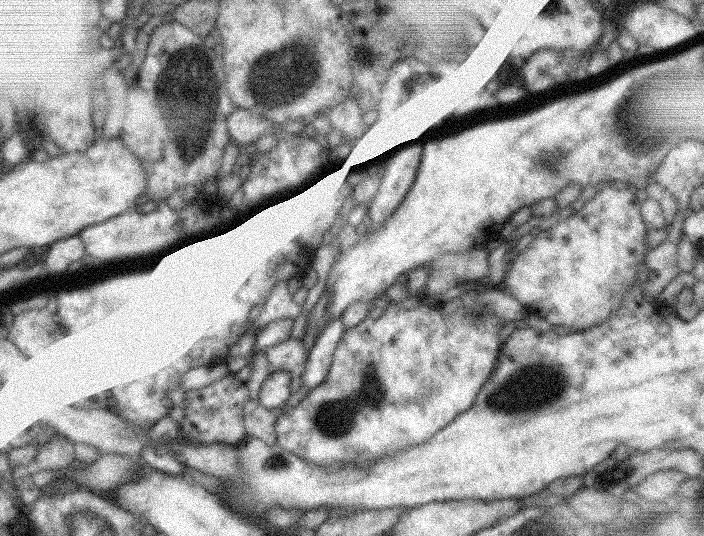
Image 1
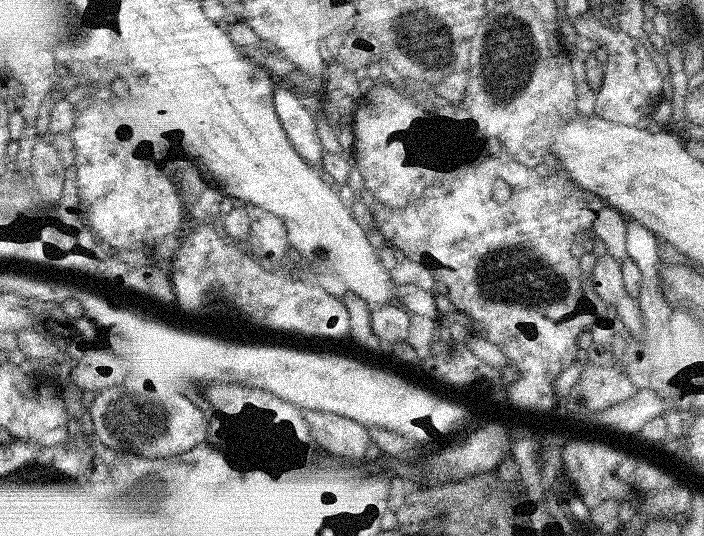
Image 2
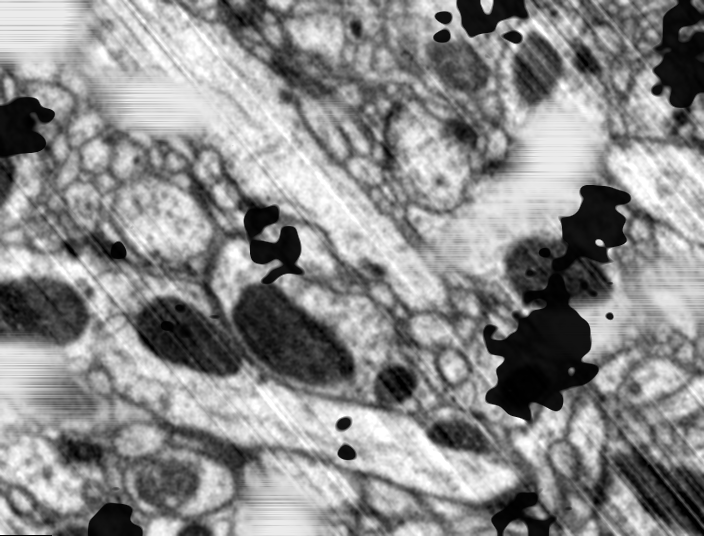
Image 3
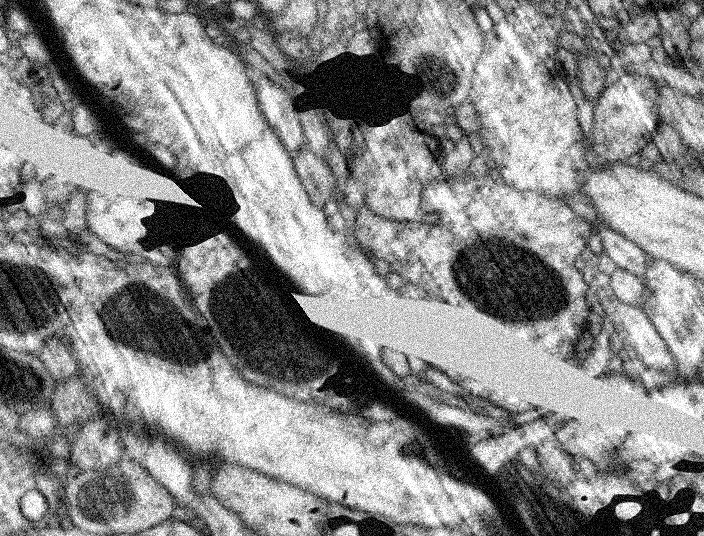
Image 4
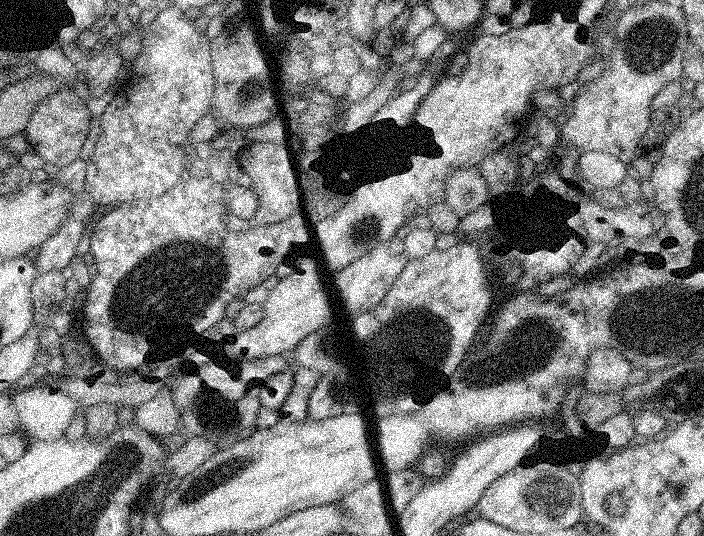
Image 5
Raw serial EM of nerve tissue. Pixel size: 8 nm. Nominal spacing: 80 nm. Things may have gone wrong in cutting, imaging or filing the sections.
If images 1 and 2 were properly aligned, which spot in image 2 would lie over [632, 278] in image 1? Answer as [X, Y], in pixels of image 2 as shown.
[70, 182]

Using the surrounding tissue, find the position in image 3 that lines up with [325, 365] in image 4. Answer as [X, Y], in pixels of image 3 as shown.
[353, 368]

